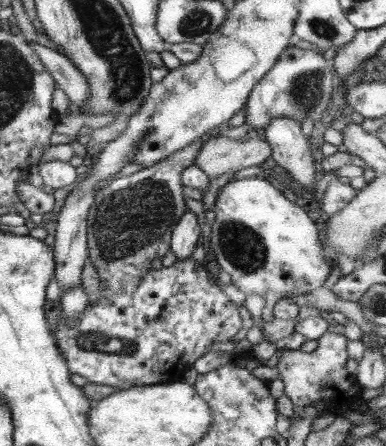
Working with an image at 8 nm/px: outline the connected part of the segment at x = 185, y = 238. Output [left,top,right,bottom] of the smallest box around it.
[172,209,201,261]

